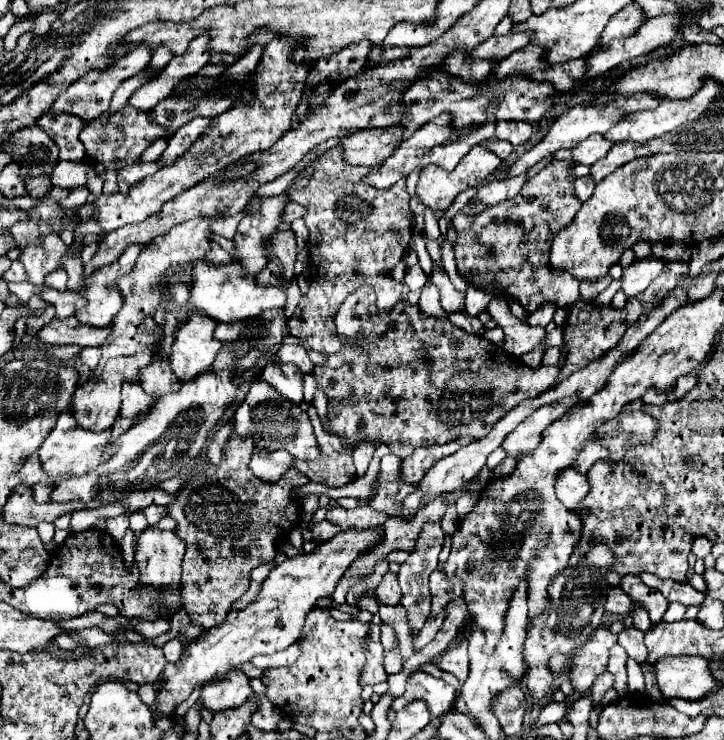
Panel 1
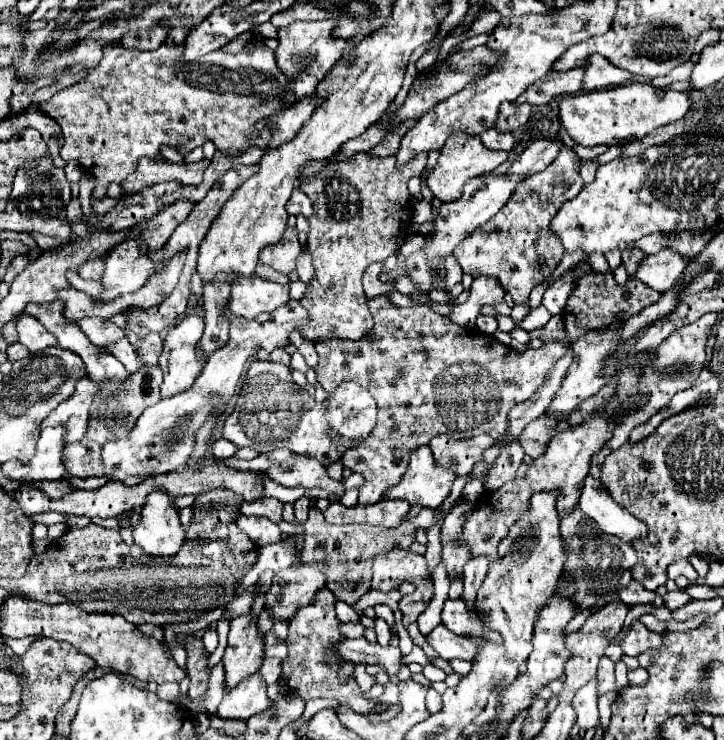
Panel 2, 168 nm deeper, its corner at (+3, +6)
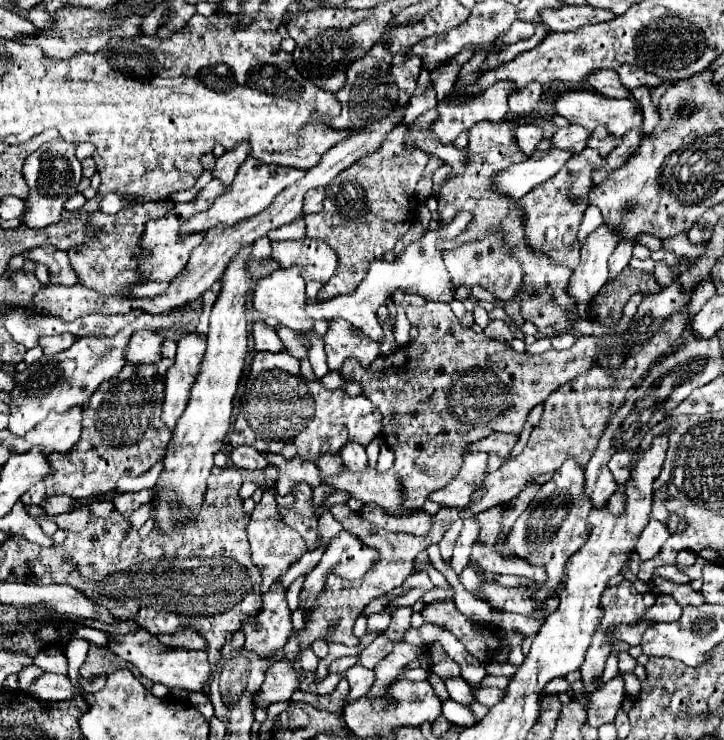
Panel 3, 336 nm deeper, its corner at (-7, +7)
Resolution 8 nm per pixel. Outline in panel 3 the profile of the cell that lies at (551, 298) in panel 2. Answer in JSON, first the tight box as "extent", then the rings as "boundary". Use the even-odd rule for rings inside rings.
{"extent":[569,224,619,302],"boundary":[[[601,224],[597,230],[593,230],[583,246],[581,246],[581,262],[575,268],[571,282],[569,282],[569,296],[579,302],[591,302],[591,298],[609,282],[609,268],[607,258],[619,244],[619,236],[607,228],[607,224]]]}

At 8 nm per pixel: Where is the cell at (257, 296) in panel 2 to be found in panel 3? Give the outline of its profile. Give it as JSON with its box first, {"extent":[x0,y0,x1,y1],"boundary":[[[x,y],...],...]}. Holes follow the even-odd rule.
{"extent":[253,268,323,348],"boundary":[[[279,268],[271,272],[269,276],[261,278],[257,282],[257,288],[253,292],[253,308],[259,310],[265,316],[273,316],[279,320],[279,324],[291,328],[291,330],[301,330],[311,334],[311,348],[317,344],[323,344],[321,336],[313,330],[313,320],[305,314],[305,304],[307,304],[307,294],[305,294],[305,280],[299,272],[299,268]]]}

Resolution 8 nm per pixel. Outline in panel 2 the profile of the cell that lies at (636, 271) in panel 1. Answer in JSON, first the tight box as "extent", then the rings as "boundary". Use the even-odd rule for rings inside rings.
{"extent":[635,247,687,291],"boundary":[[[665,247],[655,255],[647,255],[639,263],[635,277],[657,291],[665,291],[681,279],[685,269],[687,269],[687,261],[673,249]]]}

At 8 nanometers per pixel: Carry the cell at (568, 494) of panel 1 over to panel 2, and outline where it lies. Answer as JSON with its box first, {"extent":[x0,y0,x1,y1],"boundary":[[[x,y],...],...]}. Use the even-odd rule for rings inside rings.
{"extent":[579,475,647,543],"boundary":[[[587,475],[585,481],[581,483],[579,509],[583,511],[583,515],[593,519],[603,533],[617,535],[627,543],[647,535],[645,523],[641,523],[627,509],[617,505],[609,497],[609,493],[601,485],[601,481],[591,475]]]}

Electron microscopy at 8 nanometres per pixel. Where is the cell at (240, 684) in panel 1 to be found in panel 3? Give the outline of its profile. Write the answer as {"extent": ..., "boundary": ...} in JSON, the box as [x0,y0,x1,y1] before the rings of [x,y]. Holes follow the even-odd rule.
{"extent":[241,580,293,656],"boundary":[[[279,580],[263,594],[261,612],[253,618],[247,618],[241,630],[245,632],[245,648],[249,652],[257,652],[259,656],[273,656],[287,644],[287,638],[293,634],[293,622],[291,622],[291,610],[287,606],[287,588],[283,588]]]}

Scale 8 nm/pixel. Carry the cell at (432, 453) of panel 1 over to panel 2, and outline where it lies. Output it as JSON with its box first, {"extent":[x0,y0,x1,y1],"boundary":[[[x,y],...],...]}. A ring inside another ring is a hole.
{"extent":[429,435,495,475],"boundary":[[[437,435],[429,441],[429,449],[437,465],[455,465],[457,475],[467,475],[473,465],[481,459],[481,453],[493,443],[495,439],[489,435],[477,435],[471,439],[451,439],[447,435]]]}

